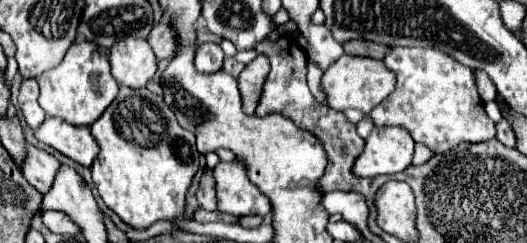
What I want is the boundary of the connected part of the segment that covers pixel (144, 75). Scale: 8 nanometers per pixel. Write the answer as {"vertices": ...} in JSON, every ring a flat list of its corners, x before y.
{"vertices":[[122,38,110,50,112,76,128,88,144,88,158,70,158,58,142,38]]}

